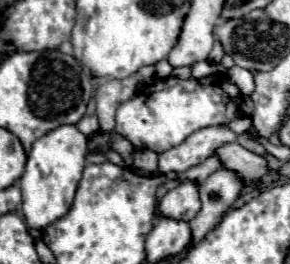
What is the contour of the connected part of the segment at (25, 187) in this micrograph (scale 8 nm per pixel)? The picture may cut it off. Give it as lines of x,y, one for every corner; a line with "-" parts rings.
62,125
62,129
54,129
54,133
46,133
46,137
34,143
26,171
18,181
22,189
22,215
28,227
42,231
68,213
86,167
86,141
76,125

